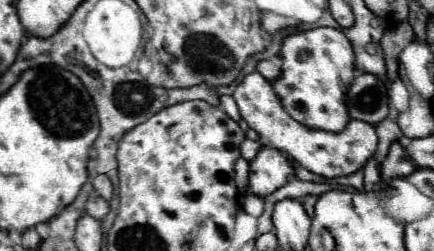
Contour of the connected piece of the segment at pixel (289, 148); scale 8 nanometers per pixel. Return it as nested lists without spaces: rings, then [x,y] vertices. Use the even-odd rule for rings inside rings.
[[[253,72],[245,76],[245,80],[237,86],[233,94],[241,116],[247,120],[247,124],[273,148],[279,152],[285,152],[291,156],[297,164],[307,168],[313,174],[319,174],[323,178],[339,178],[349,176],[365,166],[365,162],[375,154],[377,150],[377,134],[373,126],[367,126],[367,122],[355,122],[351,120],[343,132],[325,132],[325,130],[313,130],[297,120],[293,120],[287,110],[281,106],[281,100],[277,92],[273,90],[271,82],[267,82],[259,72]]]

